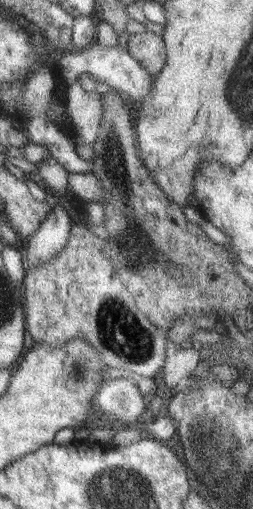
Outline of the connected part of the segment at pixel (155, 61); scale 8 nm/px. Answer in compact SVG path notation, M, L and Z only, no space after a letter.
M148 30L143 33L131 33L127 48L129 54L152 76L156 76L165 65L166 50L162 35Z

